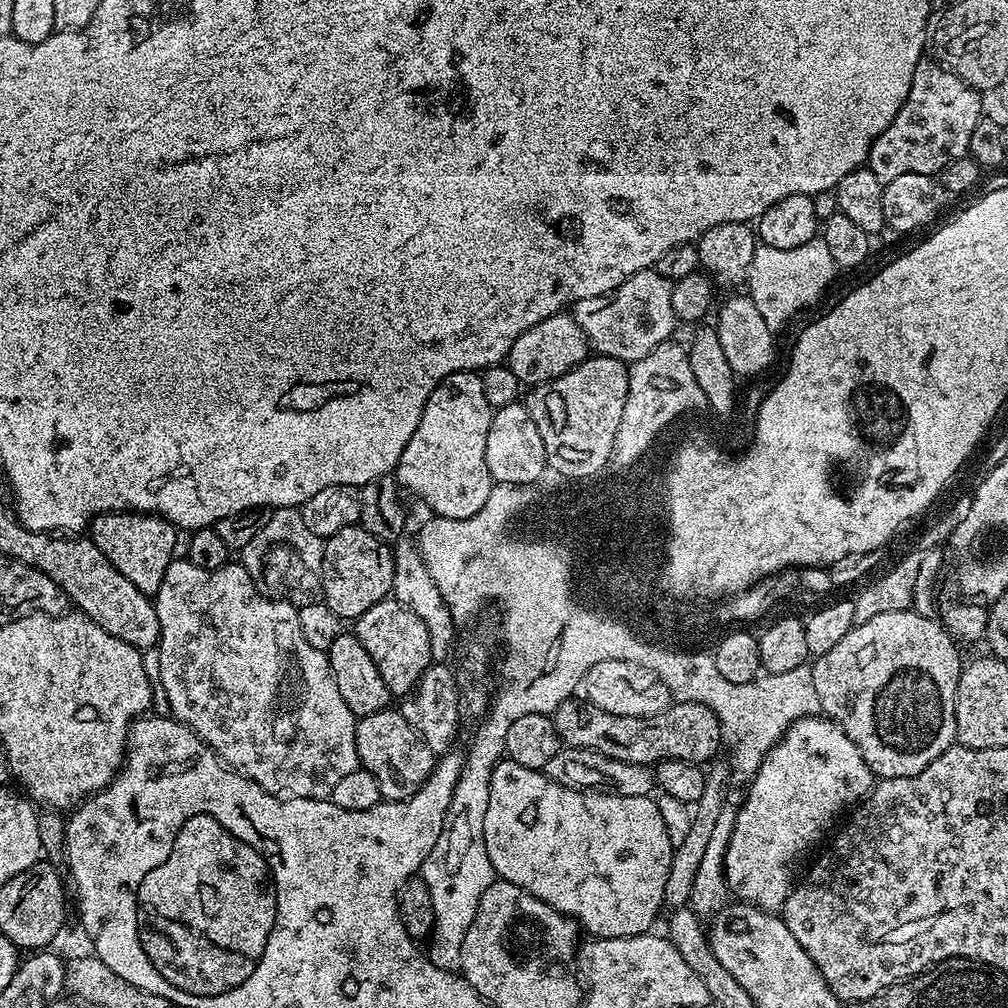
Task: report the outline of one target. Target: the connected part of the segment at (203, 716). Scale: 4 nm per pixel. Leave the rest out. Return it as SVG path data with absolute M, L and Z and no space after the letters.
M187 558L173 559L172 565L166 570L166 574L162 578L162 586L156 591L154 597L156 613L158 614L158 622L160 623L160 638L158 641L158 653L160 652L160 680L158 676L158 684L164 687L164 696L168 699L167 711L171 713L180 723L188 725L196 735L202 737L205 744L228 765L229 768L235 770L241 776L247 776L253 780L258 786L262 786L262 790L266 790L270 795L277 798L291 798L293 800L322 800L331 797L334 786L338 786L338 782L342 778L346 778L346 774L357 771L360 768L360 759L358 758L358 746L356 745L356 721L357 716L352 713L350 706L346 706L346 701L342 699L342 693L338 690L338 682L334 682L334 674L332 667L328 661L327 652L322 650L314 650L314 646L310 646L310 642L306 642L306 638L302 634L302 622L298 622L298 609L296 605L289 604L288 601L279 598L273 598L265 594L250 578L250 574L244 568L243 563L229 562L223 564L218 570L202 570L198 566L194 566Z

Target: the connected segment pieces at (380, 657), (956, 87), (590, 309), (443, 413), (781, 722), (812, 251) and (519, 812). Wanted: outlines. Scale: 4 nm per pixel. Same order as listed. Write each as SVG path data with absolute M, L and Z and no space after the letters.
M395 598L378 601L366 614L359 616L354 622L354 634L366 646L366 654L374 658L374 666L378 666L378 674L382 674L382 682L391 690L393 697L404 698L416 687L423 672L434 663L430 634L405 604Z
M921 59L910 82L910 94L906 94L894 122L890 122L890 126L886 126L886 130L882 130L882 134L878 134L878 138L870 146L866 166L874 174L878 174L882 182L901 177L902 174L936 176L947 164L954 162L954 158L968 155L970 134L974 134L974 126L978 126L980 117L985 111L980 99L982 99L981 93L971 88L961 76L955 76L950 69L935 59Z
M652 268L636 272L622 286L605 296L577 300L574 315L589 345L599 355L631 362L650 354L654 346L665 343L678 327L672 305L673 281Z
M455 372L438 382L422 410L418 430L410 434L410 442L406 442L406 450L402 450L402 458L396 464L394 475L397 485L404 490L409 488L414 495L421 496L437 516L461 520L478 514L478 510L486 506L486 498L490 498L494 483L486 466L486 438L490 434L493 411L490 402L486 402L486 394L477 373Z
M807 663L785 673L761 675L751 684L744 684L744 693L736 696L711 696L711 698L706 698L704 704L710 706L710 710L714 710L714 714L719 720L721 737L727 745L729 742L732 748L733 769L735 771L737 769L746 776L755 775L769 750L788 732L788 728L794 721L803 720L805 716L820 712L818 693L815 692L812 681L812 669Z
M822 238L806 242L806 246L794 246L794 250L774 250L774 246L760 244L752 261L750 280L756 283L754 299L762 318L766 318L766 326L780 330L795 312L814 303L836 275L838 269L834 258L830 258L830 246Z
M504 758L496 765L490 778L490 806L486 810L486 850L490 854L490 862L494 866L497 877L514 886L522 886L530 894L554 906L565 916L572 917L581 929L584 928L596 938L622 938L623 936L642 936L649 931L648 928L656 920L660 908L665 907L664 895L666 894L666 878L670 874L674 839L668 833L668 824L660 813L660 808L655 804L652 796L617 796L607 790L581 790L567 788L558 782L548 779L543 771L538 768L527 768L518 762Z

